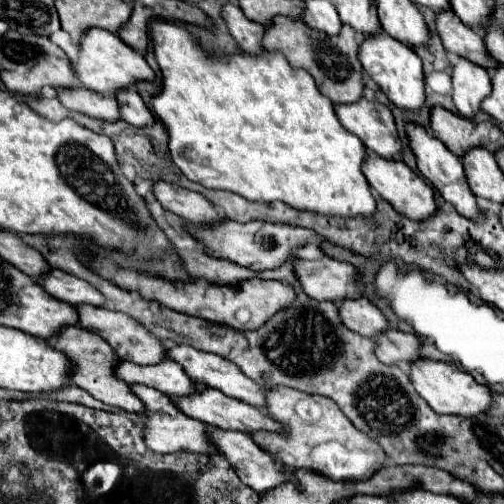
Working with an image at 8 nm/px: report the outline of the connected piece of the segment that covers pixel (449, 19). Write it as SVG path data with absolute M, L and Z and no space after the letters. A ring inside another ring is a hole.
M452 9L448 11L440 11L436 13L436 31L442 39L442 45L460 55L460 57L466 57L468 61L472 63L478 63L482 67L488 67L488 69L494 69L496 67L496 61L488 55L486 47L484 47L484 39L478 31L466 27L456 15Z

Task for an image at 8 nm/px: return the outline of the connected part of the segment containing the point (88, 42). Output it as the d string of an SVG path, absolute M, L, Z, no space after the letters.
M92 27L84 33L80 47L78 47L78 59L72 61L74 75L78 83L86 89L92 89L102 95L114 95L118 89L126 89L142 79L154 79L154 71L146 63L140 51L128 47L120 37L114 33L108 33L106 29Z

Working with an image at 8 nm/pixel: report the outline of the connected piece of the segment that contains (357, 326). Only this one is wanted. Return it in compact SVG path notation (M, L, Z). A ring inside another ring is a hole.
M366 297L344 299L338 305L338 311L340 311L340 321L344 323L344 327L348 327L350 331L356 331L364 337L374 337L374 335L390 329L386 317Z

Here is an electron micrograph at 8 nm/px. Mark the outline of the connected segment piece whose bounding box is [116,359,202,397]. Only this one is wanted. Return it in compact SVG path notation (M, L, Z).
M164 359L164 363L158 365L136 365L130 361L122 361L116 367L116 375L126 383L140 383L148 385L152 389L158 389L172 397L186 397L196 393L202 385L188 379L180 363L172 359Z

